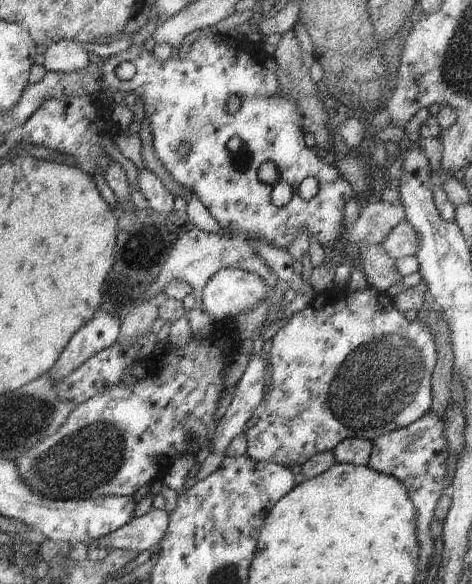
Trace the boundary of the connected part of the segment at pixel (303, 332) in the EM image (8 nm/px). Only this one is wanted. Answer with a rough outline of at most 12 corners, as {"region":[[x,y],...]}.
{"region":[[367,287],[316,294],[265,353],[245,431],[302,466],[430,412],[424,325]]}

